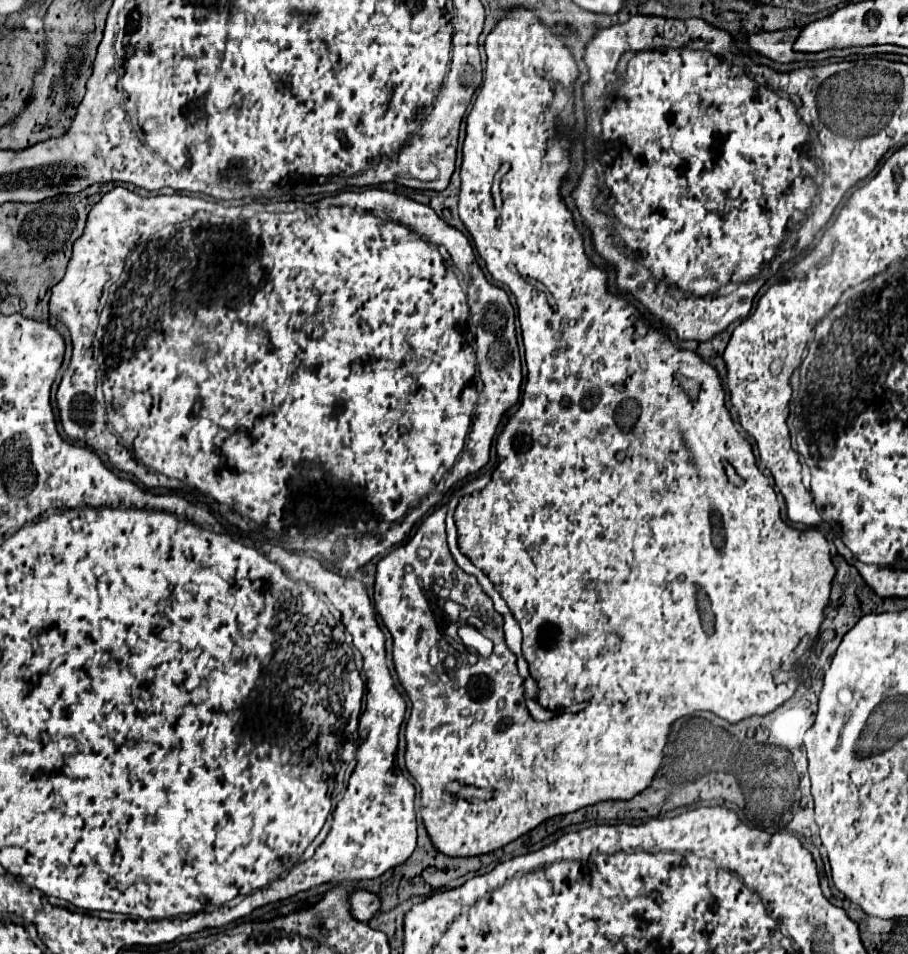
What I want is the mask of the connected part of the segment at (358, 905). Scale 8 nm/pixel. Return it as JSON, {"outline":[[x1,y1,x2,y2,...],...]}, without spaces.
{"outline":[[353,891,349,895,349,911,351,911,351,917,361,921,361,923,367,923,379,909,379,897,369,893,369,891]]}

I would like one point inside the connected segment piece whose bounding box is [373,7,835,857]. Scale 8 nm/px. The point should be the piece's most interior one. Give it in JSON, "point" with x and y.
{"point":[606,447]}

